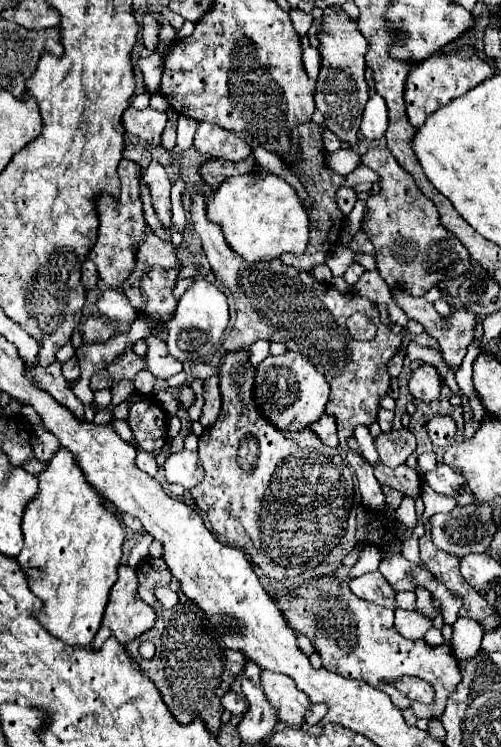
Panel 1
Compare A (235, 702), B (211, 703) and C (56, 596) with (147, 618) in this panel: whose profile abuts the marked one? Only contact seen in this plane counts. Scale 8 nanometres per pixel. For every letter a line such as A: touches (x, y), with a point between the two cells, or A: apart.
A: apart
B: touches (144, 632)
C: touches (106, 604)

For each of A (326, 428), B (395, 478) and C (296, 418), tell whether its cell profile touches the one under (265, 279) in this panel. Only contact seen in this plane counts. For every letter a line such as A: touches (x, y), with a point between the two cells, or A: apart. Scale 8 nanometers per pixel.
A: touches (335, 426)
B: touches (375, 476)
C: touches (319, 370)

